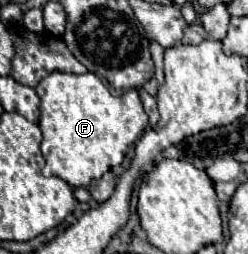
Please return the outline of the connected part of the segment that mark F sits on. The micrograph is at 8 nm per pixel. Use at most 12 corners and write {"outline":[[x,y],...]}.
{"outline":[[51,72],[41,152],[87,188],[147,126],[137,90],[113,96],[91,72]]}

